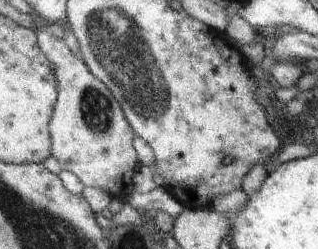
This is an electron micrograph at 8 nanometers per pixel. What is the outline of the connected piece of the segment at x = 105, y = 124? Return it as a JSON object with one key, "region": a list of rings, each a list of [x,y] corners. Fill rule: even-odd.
{"region":[[[40,31],[36,35],[38,45],[42,53],[50,59],[58,79],[58,101],[54,107],[54,115],[50,119],[52,157],[58,161],[62,170],[72,171],[85,186],[107,191],[112,199],[124,199],[128,195],[128,190],[133,187],[132,175],[138,170],[138,160],[132,145],[134,133],[128,121],[124,119],[118,101],[112,97],[112,92],[102,83],[102,80],[95,78],[88,66],[72,54],[65,40],[60,41],[46,31]]]}

